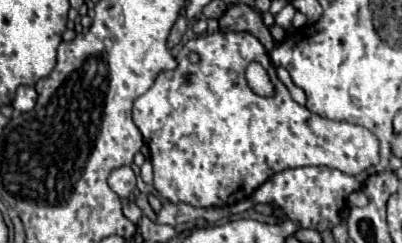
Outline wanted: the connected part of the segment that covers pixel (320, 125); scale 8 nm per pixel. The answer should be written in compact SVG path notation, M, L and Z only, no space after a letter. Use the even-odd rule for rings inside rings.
M216 32L188 40L178 54L176 70L160 72L152 88L134 102L134 124L150 148L154 188L170 202L184 202L202 208L232 206L252 196L254 188L286 168L328 166L356 176L374 166L374 162L378 164L378 138L362 126L320 118L306 106L296 104L286 86L276 78L276 68L270 64L270 58L258 38L246 36L246 32ZM188 50L198 52L198 64L188 60ZM250 62L258 62L264 70L268 70L274 84L274 96L258 96L248 88L244 70Z

